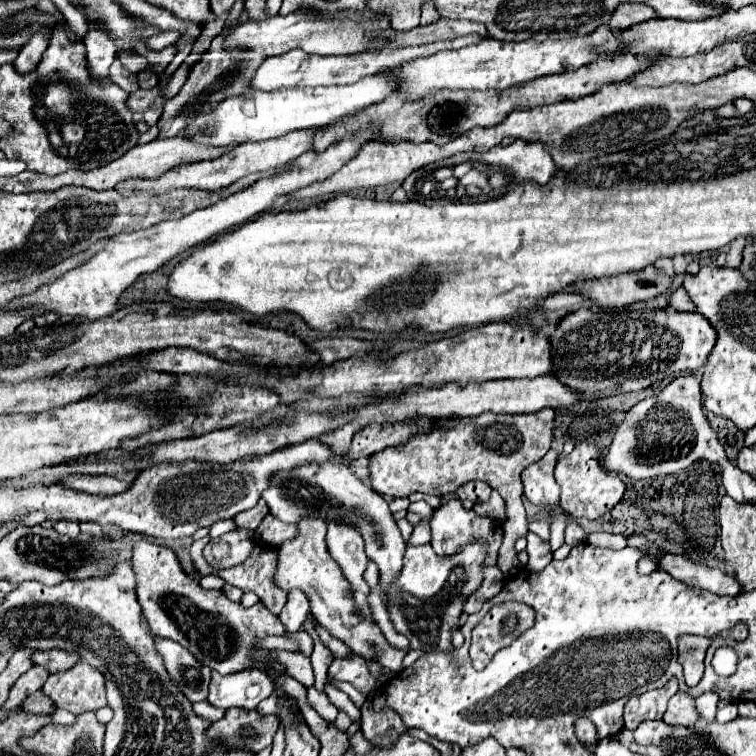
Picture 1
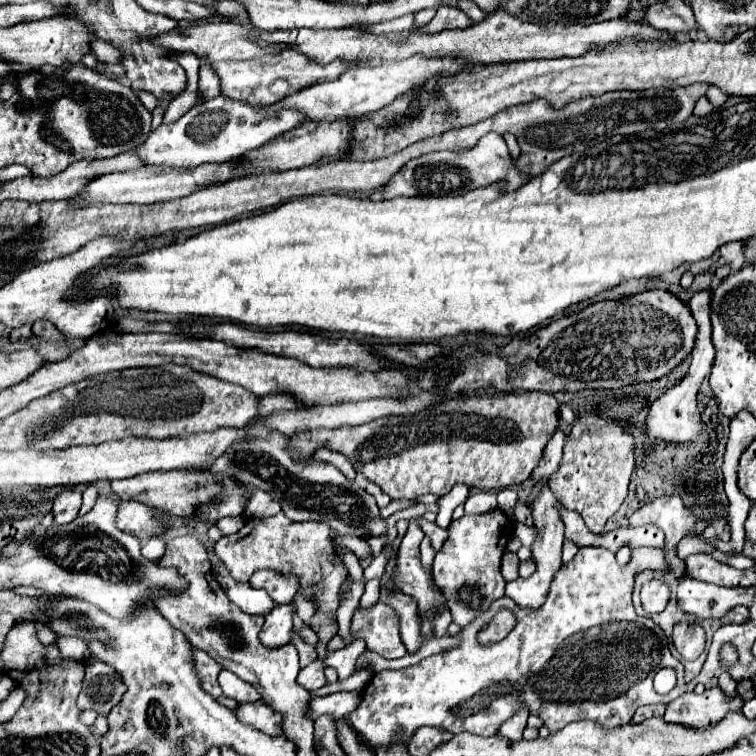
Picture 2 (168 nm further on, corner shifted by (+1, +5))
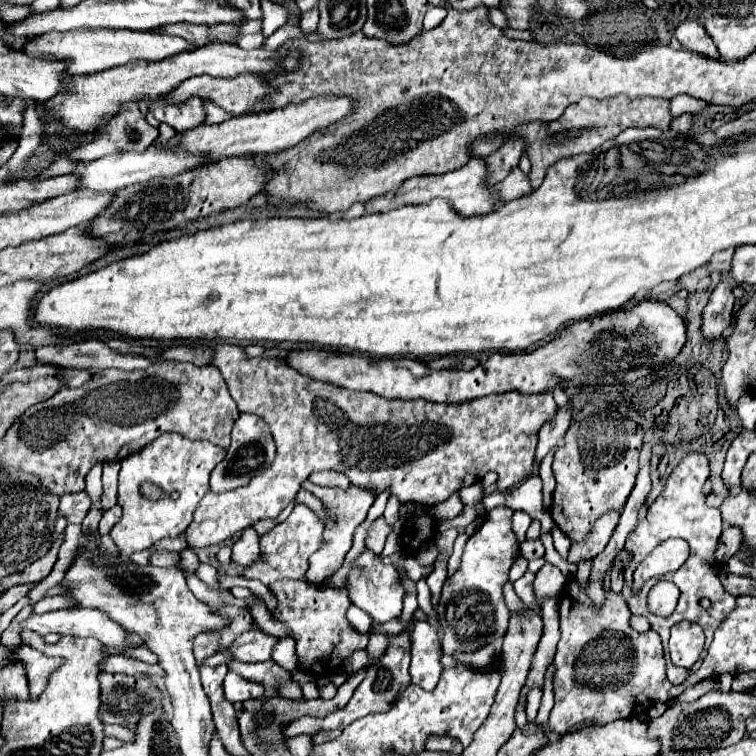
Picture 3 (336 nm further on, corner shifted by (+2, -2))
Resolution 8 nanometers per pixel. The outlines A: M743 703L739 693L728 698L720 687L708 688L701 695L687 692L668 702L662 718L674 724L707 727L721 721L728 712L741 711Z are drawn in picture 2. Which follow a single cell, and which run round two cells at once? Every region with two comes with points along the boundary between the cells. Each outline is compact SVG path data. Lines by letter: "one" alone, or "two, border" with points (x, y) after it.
A: one

